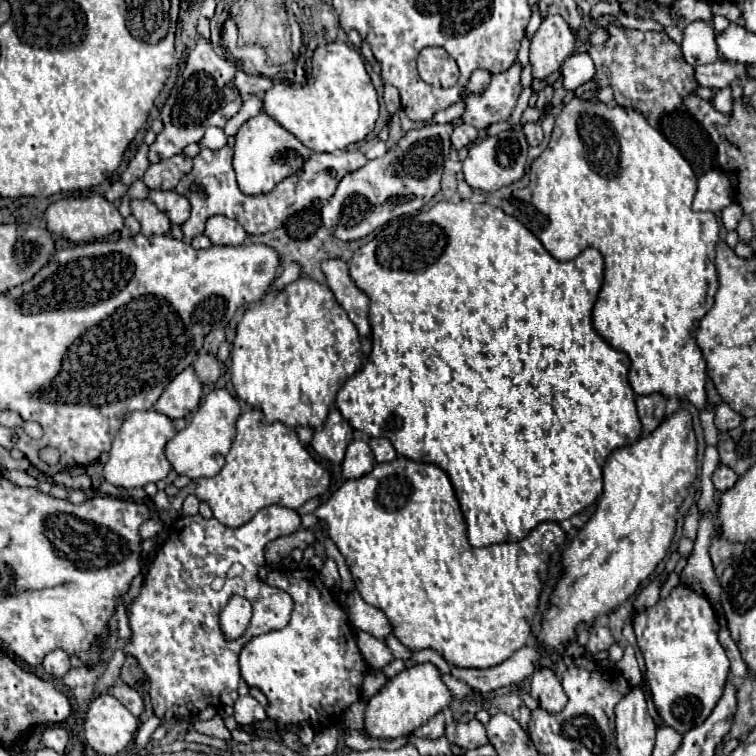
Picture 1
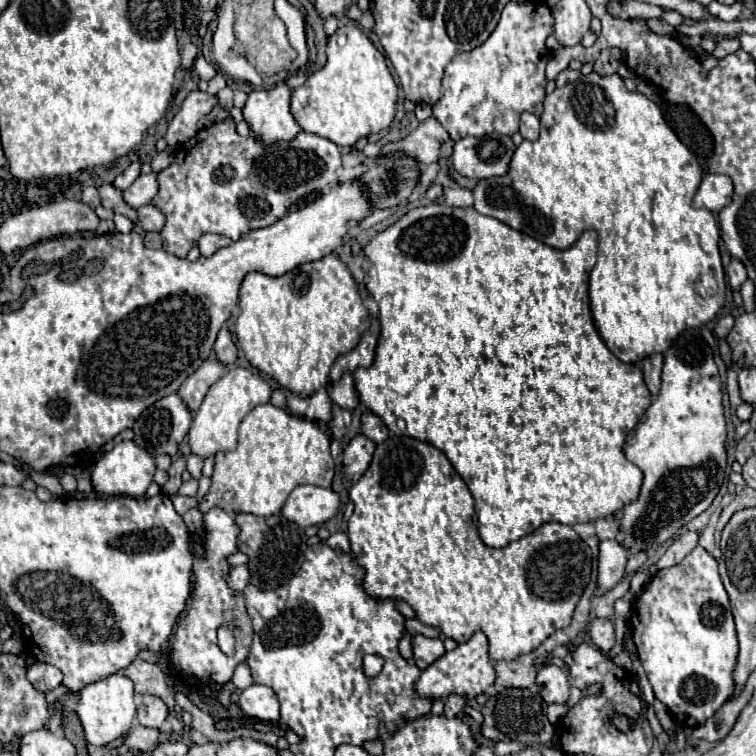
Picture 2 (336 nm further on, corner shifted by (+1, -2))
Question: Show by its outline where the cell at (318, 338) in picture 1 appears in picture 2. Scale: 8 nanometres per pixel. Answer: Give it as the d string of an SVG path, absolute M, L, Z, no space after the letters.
M333 253L319 261L303 263L279 277L269 277L257 271L249 273L239 289L239 307L241 315L235 323L235 335L245 357L255 369L273 377L281 387L297 395L311 395L329 383L329 369L333 361L359 343L361 335L369 329L371 319L351 271Z

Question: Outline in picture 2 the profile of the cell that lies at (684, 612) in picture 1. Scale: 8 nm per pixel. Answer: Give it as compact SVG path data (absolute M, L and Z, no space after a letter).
M697 545L681 563L667 569L659 569L651 583L635 599L633 615L639 621L637 635L633 641L637 645L641 665L649 677L655 697L663 705L667 705L667 709L675 715L679 723L689 727L705 723L735 691L733 669L737 665L739 651L729 595L719 577L717 561L711 557L709 551Z

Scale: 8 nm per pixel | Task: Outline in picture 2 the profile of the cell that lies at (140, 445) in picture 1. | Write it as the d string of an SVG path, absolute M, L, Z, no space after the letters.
M121 441L109 453L105 453L91 473L93 489L99 495L127 495L127 497L143 497L147 487L153 483L155 461L147 451L137 447L133 441Z

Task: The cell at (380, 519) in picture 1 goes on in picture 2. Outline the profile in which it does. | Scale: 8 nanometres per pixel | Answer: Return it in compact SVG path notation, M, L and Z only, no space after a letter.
M391 435L387 441L379 443L377 449L375 449L375 455L373 455L373 461L371 461L367 473L351 487L349 497L355 503L355 511L349 517L349 541L351 541L351 551L353 551L355 559L359 561L359 565L365 567L365 593L371 595L371 597L395 597L395 599L403 599L405 603L409 603L415 609L417 619L421 623L439 627L445 633L445 637L451 637L457 643L465 643L475 631L483 631L487 635L487 639L489 639L489 655L491 655L493 661L501 661L501 659L503 661L511 661L511 659L519 657L521 653L529 653L535 647L539 647L553 631L567 627L571 623L573 609L575 609L575 605L577 605L583 589L589 585L589 579L591 579L591 549L573 531L573 527L569 527L569 525L563 525L563 523L545 523L539 529L535 529L533 533L529 533L529 535L525 535L525 537L509 543L503 549L487 547L479 539L477 529L475 529L475 525L471 521L473 515L475 515L475 509L473 509L473 497L471 497L465 481L453 469L451 461L447 459L447 455L443 451L439 451L437 447L433 447L429 443L423 443L419 439L405 437L405 435Z

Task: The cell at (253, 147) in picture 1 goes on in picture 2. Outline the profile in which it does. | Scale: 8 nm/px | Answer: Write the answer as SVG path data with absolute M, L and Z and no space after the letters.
M285 83L273 89L251 91L243 107L243 117L263 143L287 141L301 131L291 115L291 89Z

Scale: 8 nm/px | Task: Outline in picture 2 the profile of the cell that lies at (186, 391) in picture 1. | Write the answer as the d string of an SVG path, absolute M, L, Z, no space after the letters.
M171 393L147 407L135 421L135 443L149 455L175 457L179 443L191 427L191 413L177 393Z

